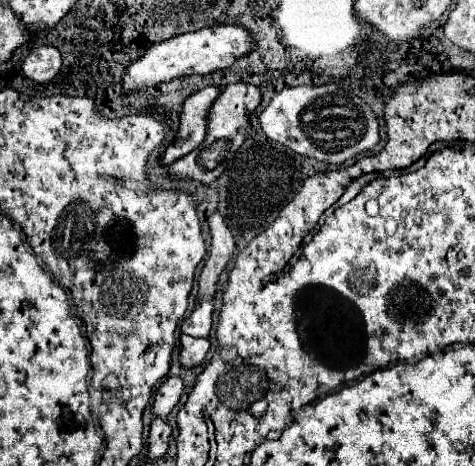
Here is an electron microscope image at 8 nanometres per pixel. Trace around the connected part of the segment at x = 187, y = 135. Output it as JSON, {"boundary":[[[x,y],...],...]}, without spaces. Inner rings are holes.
{"boundary":[[[206,86],[186,98],[184,110],[180,114],[180,132],[174,144],[170,144],[162,156],[162,164],[172,164],[178,158],[186,156],[198,148],[208,132],[208,112],[214,104],[214,98],[220,96],[218,86]]]}

